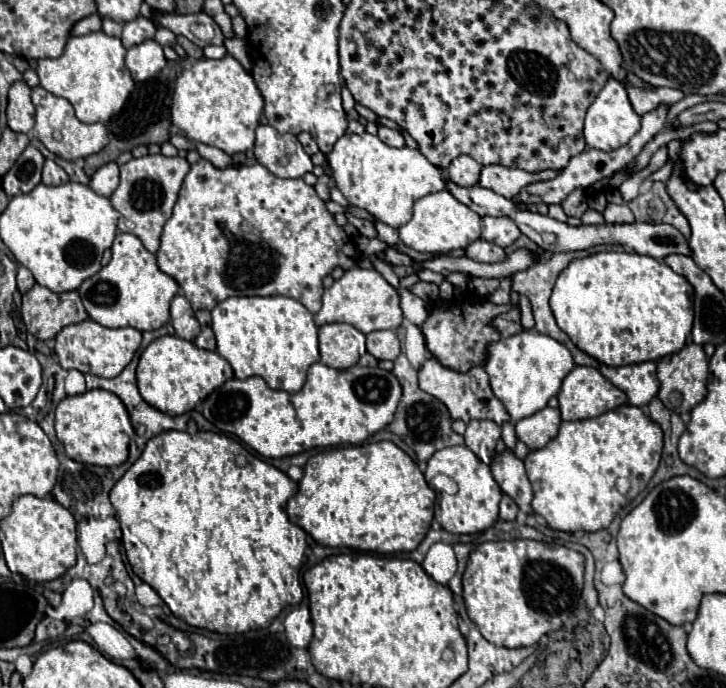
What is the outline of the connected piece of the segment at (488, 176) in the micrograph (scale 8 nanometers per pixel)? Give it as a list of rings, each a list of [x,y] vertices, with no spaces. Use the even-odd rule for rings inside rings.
[[[488,165],[482,169],[480,175],[480,187],[486,187],[506,199],[512,199],[522,191],[522,187],[536,183],[536,181],[546,181],[556,177],[558,171],[542,171],[542,173],[528,173],[516,167],[504,167],[504,165]]]

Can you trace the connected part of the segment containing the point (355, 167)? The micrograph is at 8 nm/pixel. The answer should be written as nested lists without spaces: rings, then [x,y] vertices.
[[[344,135],[328,155],[332,177],[348,203],[366,209],[378,221],[398,229],[412,219],[412,205],[428,193],[442,191],[442,173],[420,151],[402,147],[394,149],[376,135]]]

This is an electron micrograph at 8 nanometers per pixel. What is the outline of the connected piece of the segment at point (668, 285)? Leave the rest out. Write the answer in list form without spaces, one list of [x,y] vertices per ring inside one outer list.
[[[600,251],[570,261],[570,265],[556,279],[550,297],[550,309],[558,327],[572,339],[578,349],[604,365],[622,367],[632,363],[658,361],[670,353],[678,353],[684,347],[686,337],[692,331],[692,309],[688,297],[690,291],[690,283],[658,259],[628,251]]]

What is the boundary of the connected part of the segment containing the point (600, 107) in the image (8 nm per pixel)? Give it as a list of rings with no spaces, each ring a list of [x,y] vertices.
[[[608,79],[606,87],[598,93],[596,101],[590,105],[588,113],[586,113],[586,121],[584,121],[584,137],[588,147],[600,149],[600,151],[610,151],[610,149],[618,149],[622,145],[626,145],[640,129],[640,115],[634,113],[630,101],[628,101],[628,93],[626,87],[614,79]]]

